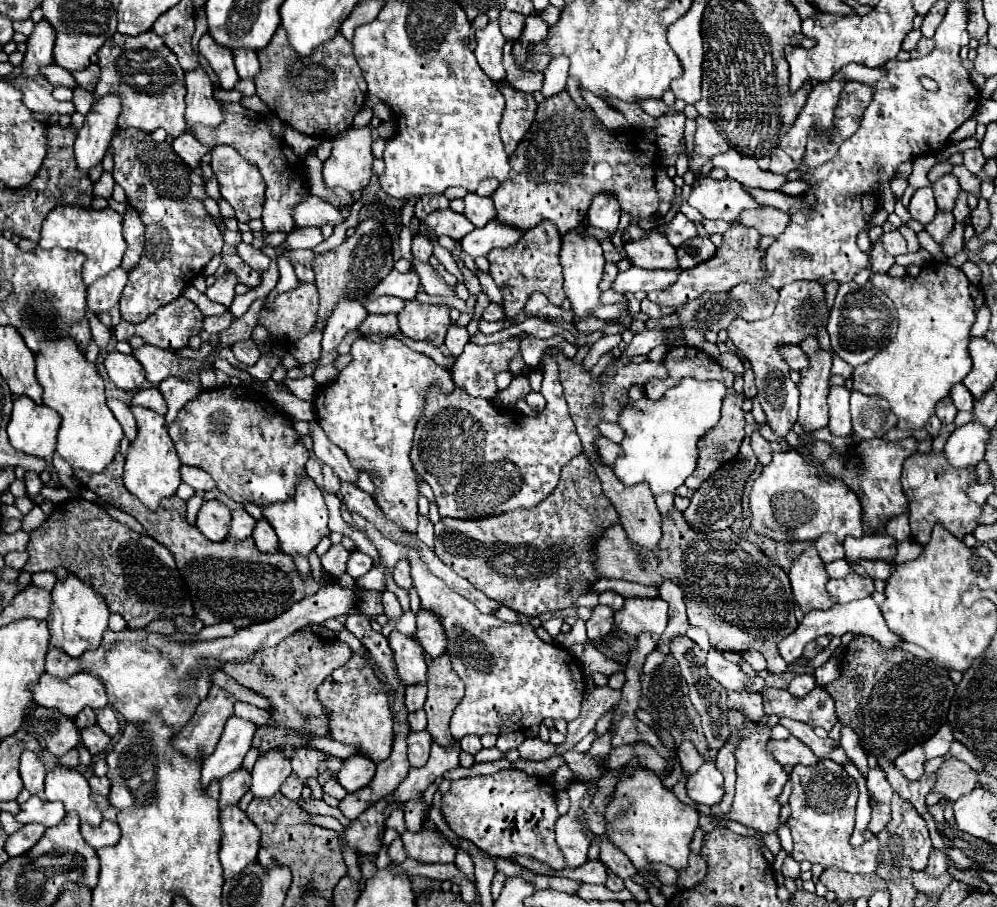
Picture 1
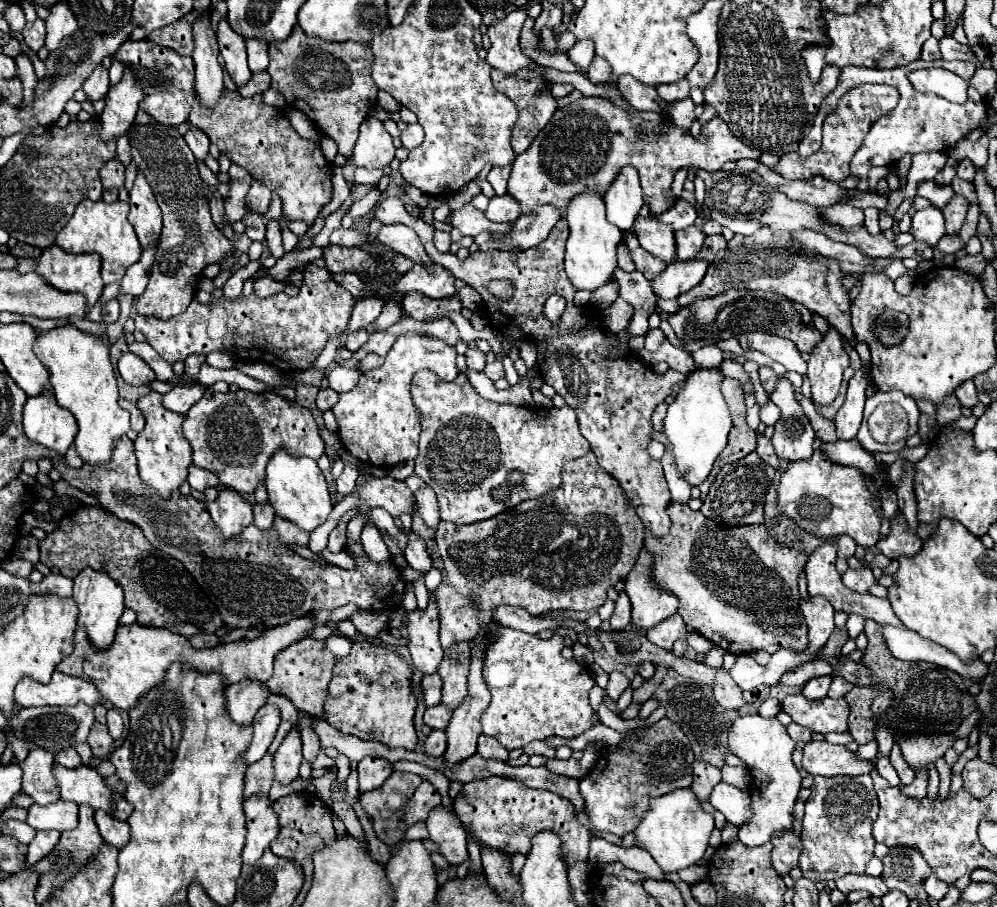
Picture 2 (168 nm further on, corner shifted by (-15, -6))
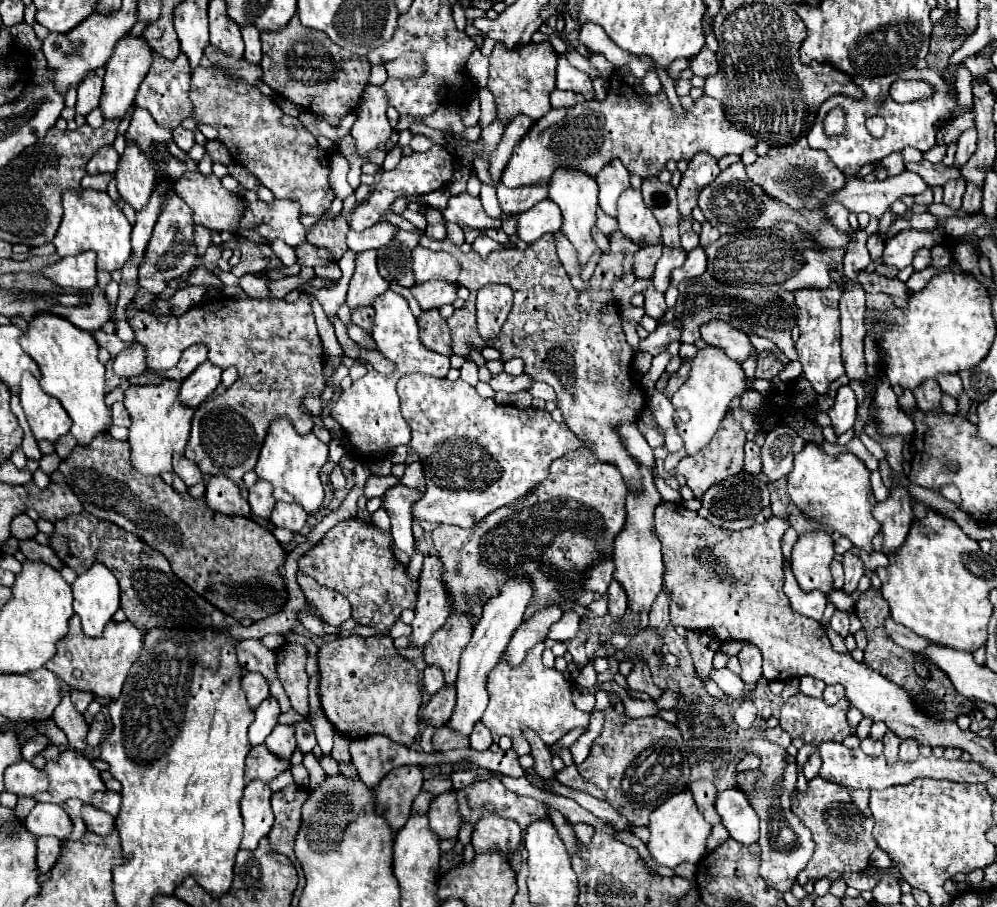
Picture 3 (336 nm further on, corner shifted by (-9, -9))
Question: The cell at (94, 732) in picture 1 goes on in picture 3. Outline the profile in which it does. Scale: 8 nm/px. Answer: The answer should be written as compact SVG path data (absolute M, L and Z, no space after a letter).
M62 692L62 700L58 704L58 708L52 714L52 720L56 722L56 726L66 734L68 744L80 752L88 750L86 744L86 734L88 734L88 724L84 722L82 714L74 708L74 704L70 702L70 692Z

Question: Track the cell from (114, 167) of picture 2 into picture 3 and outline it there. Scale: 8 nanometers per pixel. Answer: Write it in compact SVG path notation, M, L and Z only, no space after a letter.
M114 146L100 148L88 162L88 174L114 174L118 166L118 152Z

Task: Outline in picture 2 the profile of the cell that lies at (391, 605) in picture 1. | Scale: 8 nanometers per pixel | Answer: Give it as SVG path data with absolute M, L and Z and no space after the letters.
M430 601L426 611L406 611L406 629L408 629L408 649L412 655L414 667L422 675L436 673L444 651L438 641L438 609Z

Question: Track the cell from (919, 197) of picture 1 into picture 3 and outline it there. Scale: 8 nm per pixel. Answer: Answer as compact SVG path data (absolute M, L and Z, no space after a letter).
M938 228L934 232L900 232L894 238L890 238L884 246L884 254L882 254L882 262L886 266L892 268L906 268L912 264L914 252L918 248L932 248L936 244L936 240L940 240L944 236L944 228Z

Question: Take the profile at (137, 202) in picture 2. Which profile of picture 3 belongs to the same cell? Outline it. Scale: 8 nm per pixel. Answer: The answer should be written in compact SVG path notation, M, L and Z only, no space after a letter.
M128 144L120 156L114 178L122 198L138 212L146 206L150 192L156 186L156 166L152 164L150 156L146 156L146 152L134 144Z

